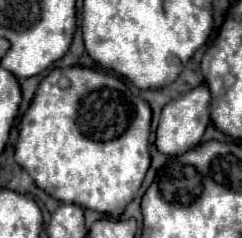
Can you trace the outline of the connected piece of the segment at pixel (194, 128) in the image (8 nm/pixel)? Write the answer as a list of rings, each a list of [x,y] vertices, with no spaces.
[[[198,85],[190,93],[170,101],[162,109],[160,123],[158,123],[158,129],[156,129],[156,147],[158,147],[158,151],[164,153],[164,155],[182,155],[182,153],[194,149],[200,143],[200,139],[204,135],[204,129],[210,121],[208,105],[210,105],[210,89],[206,85]]]

